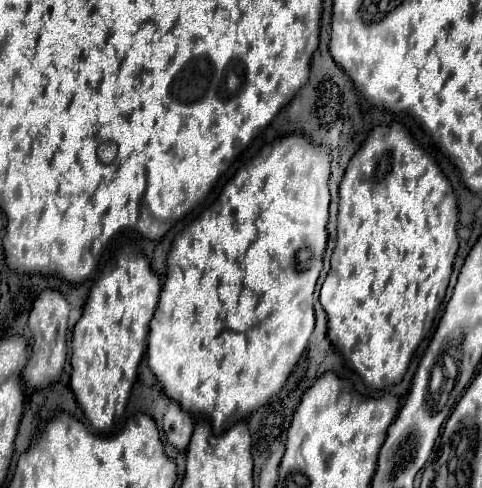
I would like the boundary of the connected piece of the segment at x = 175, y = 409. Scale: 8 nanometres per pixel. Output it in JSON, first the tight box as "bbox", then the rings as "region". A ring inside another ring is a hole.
{"bbox":[164,403,194,451],"region":[[[170,403],[168,411],[164,413],[164,435],[170,445],[174,445],[178,451],[186,451],[190,437],[192,437],[194,421],[190,413],[182,411],[178,403]]]}

